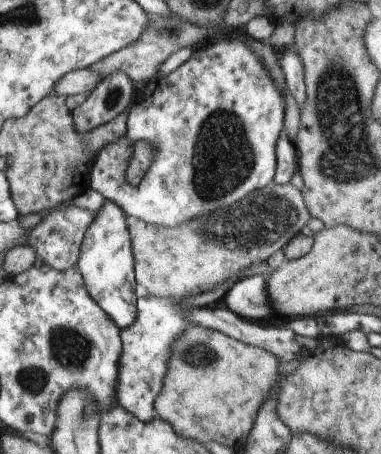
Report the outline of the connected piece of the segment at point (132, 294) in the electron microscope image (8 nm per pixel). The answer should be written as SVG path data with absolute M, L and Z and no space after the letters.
M106 200L103 208L95 212L94 222L90 224L82 244L76 264L88 294L102 310L112 318L114 324L124 330L136 320L136 279L132 252L132 238L126 222L124 208L118 208L112 200Z

